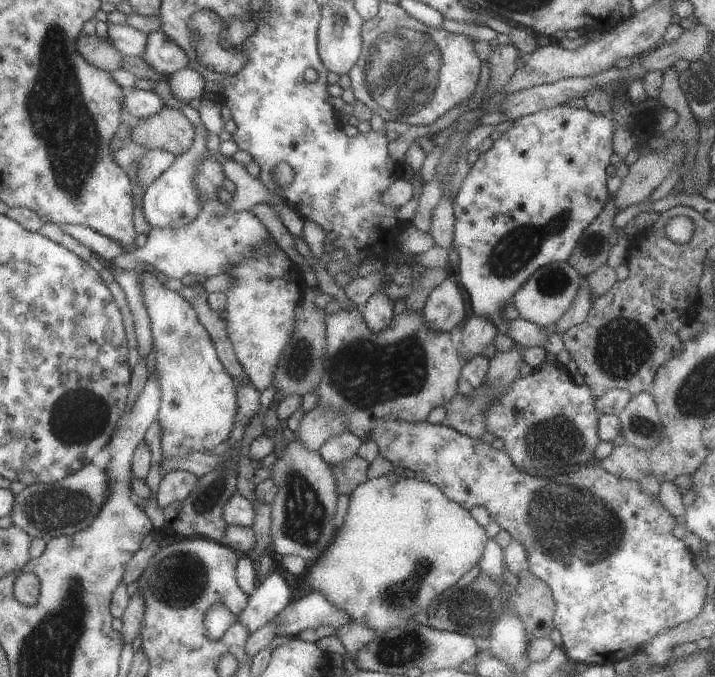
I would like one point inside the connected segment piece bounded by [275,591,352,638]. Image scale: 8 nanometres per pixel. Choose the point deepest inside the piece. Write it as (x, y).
(296, 619)

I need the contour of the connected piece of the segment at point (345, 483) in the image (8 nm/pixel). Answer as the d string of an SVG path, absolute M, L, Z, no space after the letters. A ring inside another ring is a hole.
M356 454L340 461L338 464L329 465L335 480L336 492L349 495L359 484L366 482L369 462Z

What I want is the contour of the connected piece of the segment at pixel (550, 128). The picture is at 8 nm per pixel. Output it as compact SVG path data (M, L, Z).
M567 104L556 105L555 107L542 109L515 120L512 128L503 132L502 136L493 142L487 152L480 153L473 167L469 168L466 178L462 181L460 190L453 198L455 212L453 247L458 251L460 257L459 281L468 291L470 308L472 308L473 314L492 321L498 332L507 335L507 330L509 329L509 321L502 317L502 307L505 304L511 303L516 291L520 290L522 285L541 266L554 261L567 261L586 226L598 216L598 213L604 208L606 201L609 200L610 195L608 194L608 189L606 189L606 168L610 164L610 156L613 153L614 131L615 124L613 121L608 120L606 115L596 114L588 109L571 108Z

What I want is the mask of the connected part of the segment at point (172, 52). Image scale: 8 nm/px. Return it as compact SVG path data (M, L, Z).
M160 30L147 33L141 54L142 60L161 75L171 75L183 69L189 63L190 56L187 47L172 42Z

